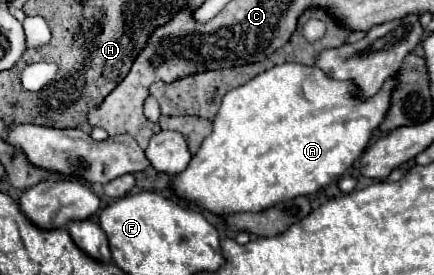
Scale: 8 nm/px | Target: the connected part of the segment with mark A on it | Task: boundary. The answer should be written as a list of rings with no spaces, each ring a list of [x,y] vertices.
[[[300,63],[274,65],[224,95],[214,117],[212,135],[204,139],[190,165],[176,175],[172,187],[182,199],[192,201],[218,217],[240,211],[264,211],[276,203],[286,203],[300,195],[312,195],[332,179],[342,177],[342,173],[362,155],[372,133],[390,109],[390,91],[394,91],[394,83],[398,83],[398,73],[386,79],[376,95],[360,99],[358,87],[352,79],[338,81],[318,67],[306,67]]]

